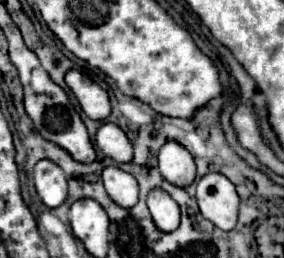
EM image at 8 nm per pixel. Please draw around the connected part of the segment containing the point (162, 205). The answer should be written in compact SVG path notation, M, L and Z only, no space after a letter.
M154 188L148 194L148 208L150 214L154 218L154 224L162 230L162 232L172 232L178 228L180 224L180 206L172 200L172 196L168 196L168 192Z

